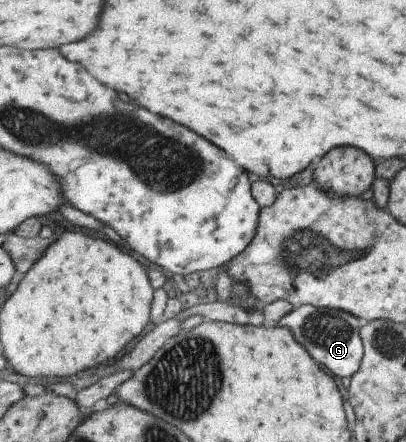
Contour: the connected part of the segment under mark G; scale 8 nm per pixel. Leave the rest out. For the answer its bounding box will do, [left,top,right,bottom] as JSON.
[275,305,365,380]

